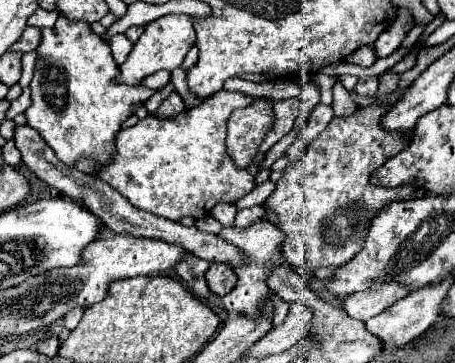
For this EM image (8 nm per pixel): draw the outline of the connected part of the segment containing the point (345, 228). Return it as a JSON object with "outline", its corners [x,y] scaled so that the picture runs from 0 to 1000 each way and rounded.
{"outline":[[[818,287],[787,298],[769,325],[734,325],[673,408],[673,424],[629,463],[602,534],[576,562],[580,579],[611,595],[607,623],[629,645],[615,672],[620,711],[642,738],[655,738],[655,749],[695,755],[752,733],[796,683],[818,595],[853,556],[919,540],[914,518],[840,518],[813,507],[818,474],[892,402],[892,369],[835,353],[835,325],[853,303],[857,292]]]}

